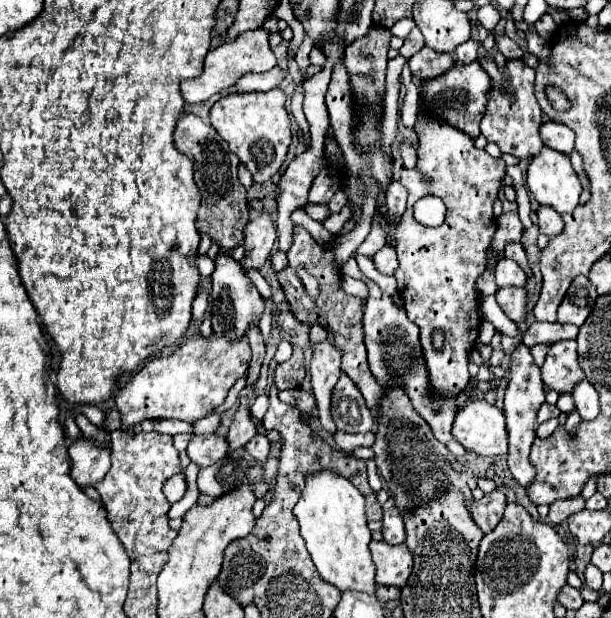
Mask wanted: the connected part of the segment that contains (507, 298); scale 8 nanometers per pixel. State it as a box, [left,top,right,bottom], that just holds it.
[497,287,527,323]

